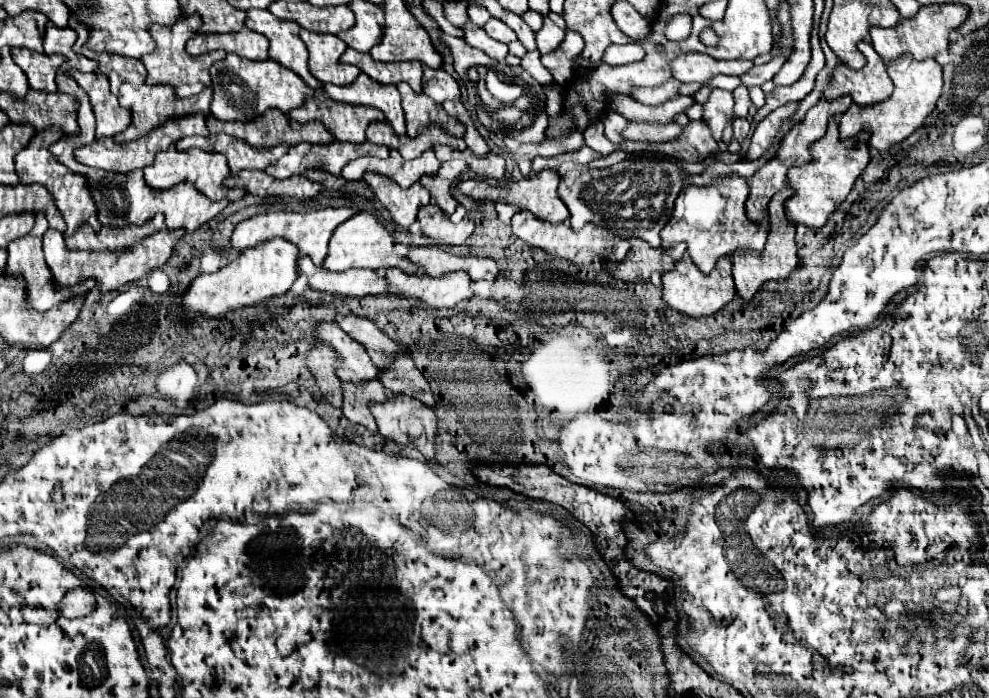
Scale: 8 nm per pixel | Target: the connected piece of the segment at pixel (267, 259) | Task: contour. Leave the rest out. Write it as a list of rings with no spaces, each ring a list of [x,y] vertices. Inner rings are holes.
[[[272,238],[268,242],[242,250],[236,260],[232,260],[218,272],[200,274],[192,282],[182,298],[182,308],[186,316],[190,318],[190,314],[204,314],[208,318],[220,318],[230,310],[246,308],[272,296],[286,294],[298,278],[298,254],[298,248],[286,238]]]

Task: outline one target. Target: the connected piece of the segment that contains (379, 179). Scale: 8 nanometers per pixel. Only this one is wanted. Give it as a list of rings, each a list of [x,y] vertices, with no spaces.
[[[366,172],[364,180],[402,228],[408,228],[416,220],[418,210],[430,202],[430,194],[420,182],[414,182],[410,188],[400,188],[394,180],[376,172]]]

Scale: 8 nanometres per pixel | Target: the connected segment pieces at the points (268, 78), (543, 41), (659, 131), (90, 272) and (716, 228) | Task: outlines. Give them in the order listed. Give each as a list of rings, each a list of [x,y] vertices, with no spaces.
[[[226,54],[222,62],[216,62],[212,66],[210,76],[212,76],[212,88],[214,88],[210,112],[224,122],[228,120],[248,122],[270,108],[290,112],[292,108],[302,106],[306,94],[310,94],[310,88],[302,82],[302,78],[296,72],[280,66],[272,58],[256,62],[256,60],[242,58],[238,54]]]
[[[544,16],[544,26],[542,26],[542,30],[536,32],[538,50],[540,50],[542,54],[554,52],[554,50],[560,48],[562,38],[564,38],[564,30],[558,28],[558,26],[548,18],[548,16]]]
[[[630,122],[622,138],[636,142],[670,142],[678,138],[682,128],[678,124],[646,124],[646,122]]]
[[[48,228],[44,232],[44,256],[46,256],[46,262],[48,262],[50,270],[54,272],[54,278],[60,286],[72,286],[74,282],[80,282],[82,278],[96,278],[100,290],[110,292],[110,290],[122,288],[130,282],[140,280],[150,270],[162,268],[166,264],[166,260],[170,258],[174,244],[184,236],[184,232],[186,230],[182,230],[182,228],[180,230],[160,230],[122,252],[80,252],[80,250],[68,250],[64,244],[62,232]]]
[[[728,174],[722,178],[722,184],[710,186],[684,186],[676,198],[674,214],[660,232],[662,246],[670,246],[674,242],[686,242],[688,254],[692,262],[702,270],[710,272],[718,258],[726,254],[734,254],[740,246],[762,250],[768,236],[768,222],[752,222],[746,216],[744,202],[748,198],[748,182],[738,174]]]

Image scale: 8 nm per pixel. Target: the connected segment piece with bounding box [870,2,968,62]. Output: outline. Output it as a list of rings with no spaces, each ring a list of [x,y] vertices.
[[[960,2],[950,4],[928,4],[920,6],[918,14],[912,18],[902,18],[894,28],[874,28],[870,30],[872,46],[882,56],[884,62],[892,62],[902,54],[912,54],[916,60],[926,60],[938,56],[938,52],[948,48],[948,32],[958,28],[968,18],[968,8]]]

